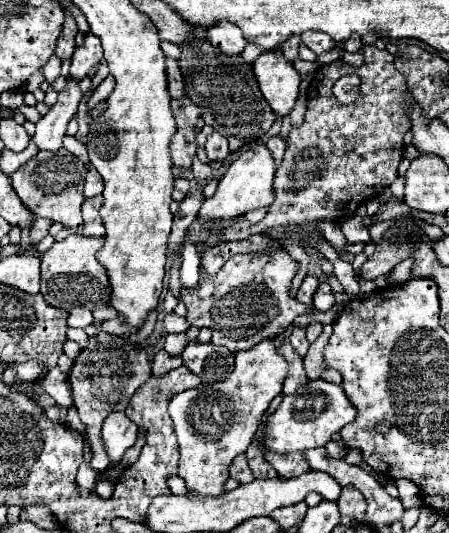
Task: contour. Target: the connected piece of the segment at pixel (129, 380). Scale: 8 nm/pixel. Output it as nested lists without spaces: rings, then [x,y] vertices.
[[[94,320],[92,324],[96,328],[96,336],[88,338],[88,344],[80,350],[70,374],[68,382],[72,388],[74,396],[74,406],[78,408],[80,420],[88,428],[88,442],[92,446],[94,458],[92,458],[92,468],[94,470],[104,470],[110,464],[110,458],[104,448],[102,440],[102,422],[110,412],[122,412],[126,410],[130,396],[146,382],[146,376],[150,376],[150,362],[146,356],[144,348],[138,348],[136,344],[128,342],[122,336],[108,334],[102,328],[100,320]]]

